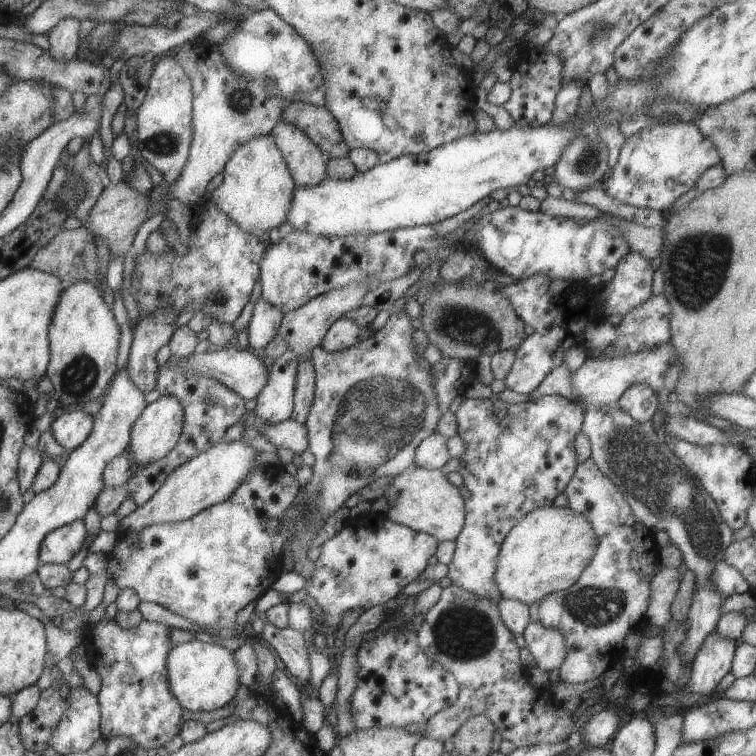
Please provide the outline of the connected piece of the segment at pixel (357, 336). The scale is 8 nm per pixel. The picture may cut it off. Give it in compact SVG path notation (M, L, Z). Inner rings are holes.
M341 318L335 320L329 330L325 332L323 340L321 340L321 348L327 352L337 352L351 348L358 342L363 342L367 338L371 338L375 334L371 327L359 327L350 318Z

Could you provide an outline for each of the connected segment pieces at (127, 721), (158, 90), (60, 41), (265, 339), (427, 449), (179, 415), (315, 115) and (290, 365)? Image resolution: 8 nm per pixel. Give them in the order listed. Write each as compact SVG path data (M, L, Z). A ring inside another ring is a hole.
M104 615L103 618L95 624L85 624L86 631L87 631L87 638L89 636L93 636L94 638L94 647L97 650L97 664L102 665L98 667L96 670L100 673L100 689L96 695L97 702L99 703L99 710L100 710L100 732L101 737L105 739L110 739L113 737L122 736L123 738L131 738L135 744L141 750L146 750L151 752L152 750L161 751L161 748L173 738L179 734L179 729L182 724L181 716L186 715L186 711L182 708L182 706L177 702L177 699L169 692L169 684L167 680L167 670L166 670L166 658L167 653L171 648L175 646L175 644L171 643L169 638L169 634L171 633L171 629L162 623L156 623L154 621L147 621L145 619L141 619L141 622L138 622L137 626L133 626L133 628L129 628L129 630L125 630L125 628L120 628L120 626L113 620L113 618L109 618L108 615Z
M173 53L158 57L148 80L146 95L135 111L135 130L138 152L145 162L161 174L163 178L161 184L173 184L173 180L179 178L187 162L189 142L193 136L191 100L189 78L175 60Z
M61 18L48 32L48 54L55 60L69 62L77 58L79 20Z
M261 297L255 302L252 316L246 327L247 343L250 349L265 348L277 334L283 315Z
M435 432L431 433L417 444L413 452L412 466L424 469L439 469L449 460L446 438Z
M165 395L157 398L155 402L147 403L133 422L131 432L129 432L129 444L126 451L129 452L134 466L145 466L163 458L177 444L182 428L183 410L177 398Z
M290 102L281 110L279 122L301 130L328 159L346 157L350 150L341 140L335 118L325 107Z
M286 350L271 366L267 384L257 395L254 418L267 424L289 419L293 406L293 380L296 374L296 354Z

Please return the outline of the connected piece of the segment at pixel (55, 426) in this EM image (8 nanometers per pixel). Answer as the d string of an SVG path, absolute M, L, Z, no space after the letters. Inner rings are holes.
M84 409L60 410L48 430L65 451L75 450L89 436L93 418Z

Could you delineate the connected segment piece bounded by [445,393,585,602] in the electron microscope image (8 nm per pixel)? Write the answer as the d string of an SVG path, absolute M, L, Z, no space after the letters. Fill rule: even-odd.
M491 394L488 398L483 399L465 399L459 405L455 415L455 422L457 422L457 436L462 440L463 445L465 446L464 452L459 457L460 467L459 467L459 476L463 480L463 484L459 486L459 494L464 497L464 525L461 529L461 532L456 536L455 539L455 549L451 561L447 564L447 573L445 576L449 578L451 585L457 586L457 588L462 588L471 594L475 594L477 598L484 598L485 600L491 601L491 599L499 598L500 592L496 586L495 582L495 571L496 571L496 558L498 555L499 547L501 542L505 538L505 535L515 526L516 522L519 522L519 519L523 518L525 514L531 512L541 507L551 506L553 504L553 498L557 494L565 490L565 486L569 484L569 480L575 472L576 466L578 465L577 454L574 447L574 438L575 435L581 430L582 420L584 417L584 409L579 408L575 405L574 402L563 398L562 396L557 395L543 395L541 398L535 398L532 401L524 401L517 404L508 404L501 402L497 398L497 394ZM499 410L507 410L507 420L499 420L496 417L496 414Z

